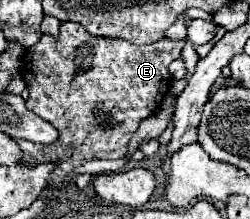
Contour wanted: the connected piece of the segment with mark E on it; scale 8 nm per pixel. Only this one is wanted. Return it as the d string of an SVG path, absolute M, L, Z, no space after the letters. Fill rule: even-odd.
M73 21L61 23L57 39L53 35L41 35L41 39L33 47L29 47L29 51L25 51L19 71L29 91L27 109L37 113L47 123L53 123L53 127L57 127L59 131L59 137L53 147L41 147L37 143L19 141L23 151L23 163L37 165L43 161L59 161L59 167L69 173L89 159L125 157L129 141L139 129L141 121L147 119L169 93L171 73L167 67L173 59L181 57L183 47L185 41L173 41L169 37L163 37L147 47L137 47L123 39L105 39L89 35L89 31L81 27L81 23Z

